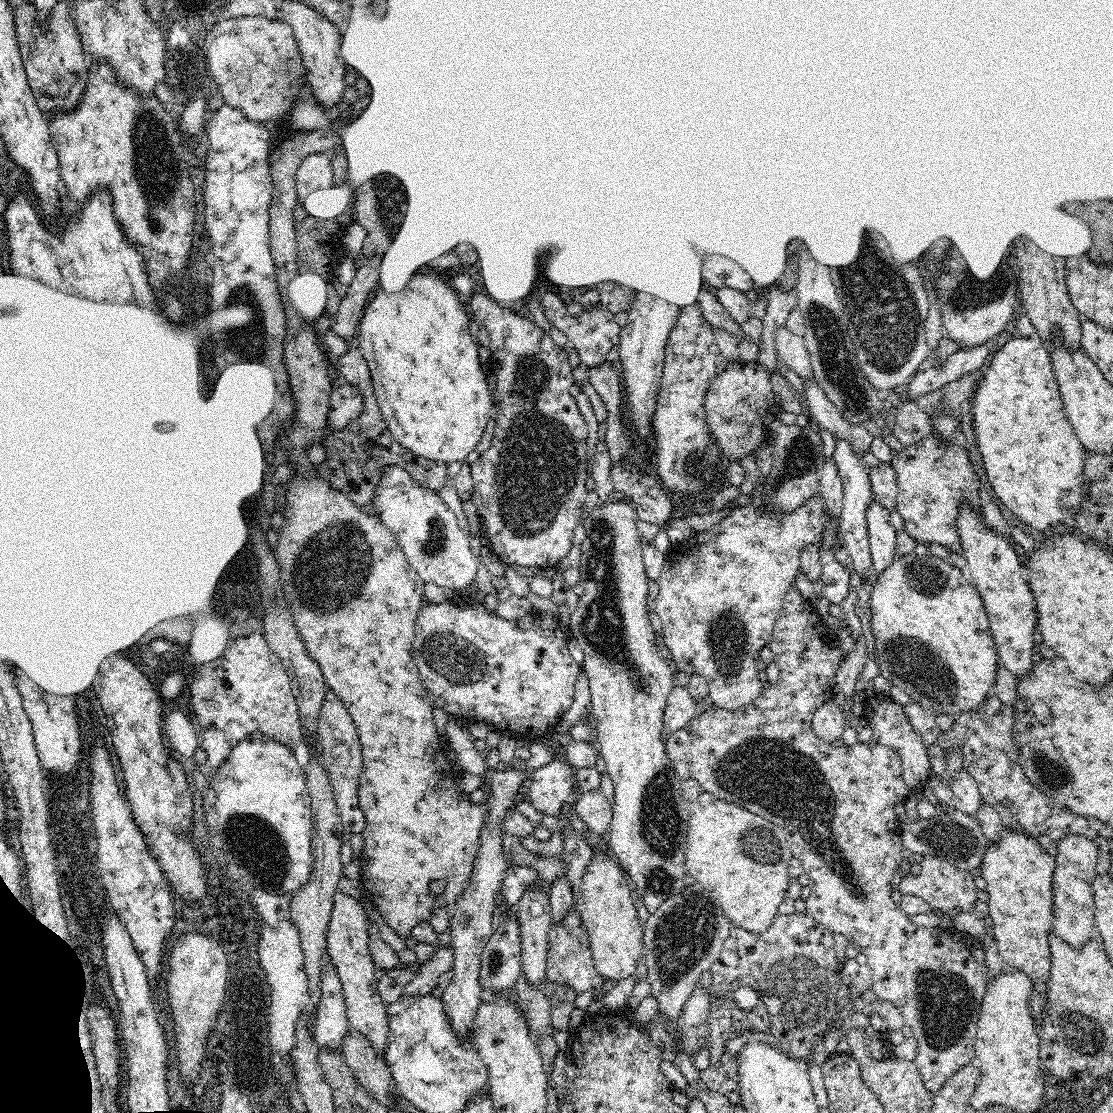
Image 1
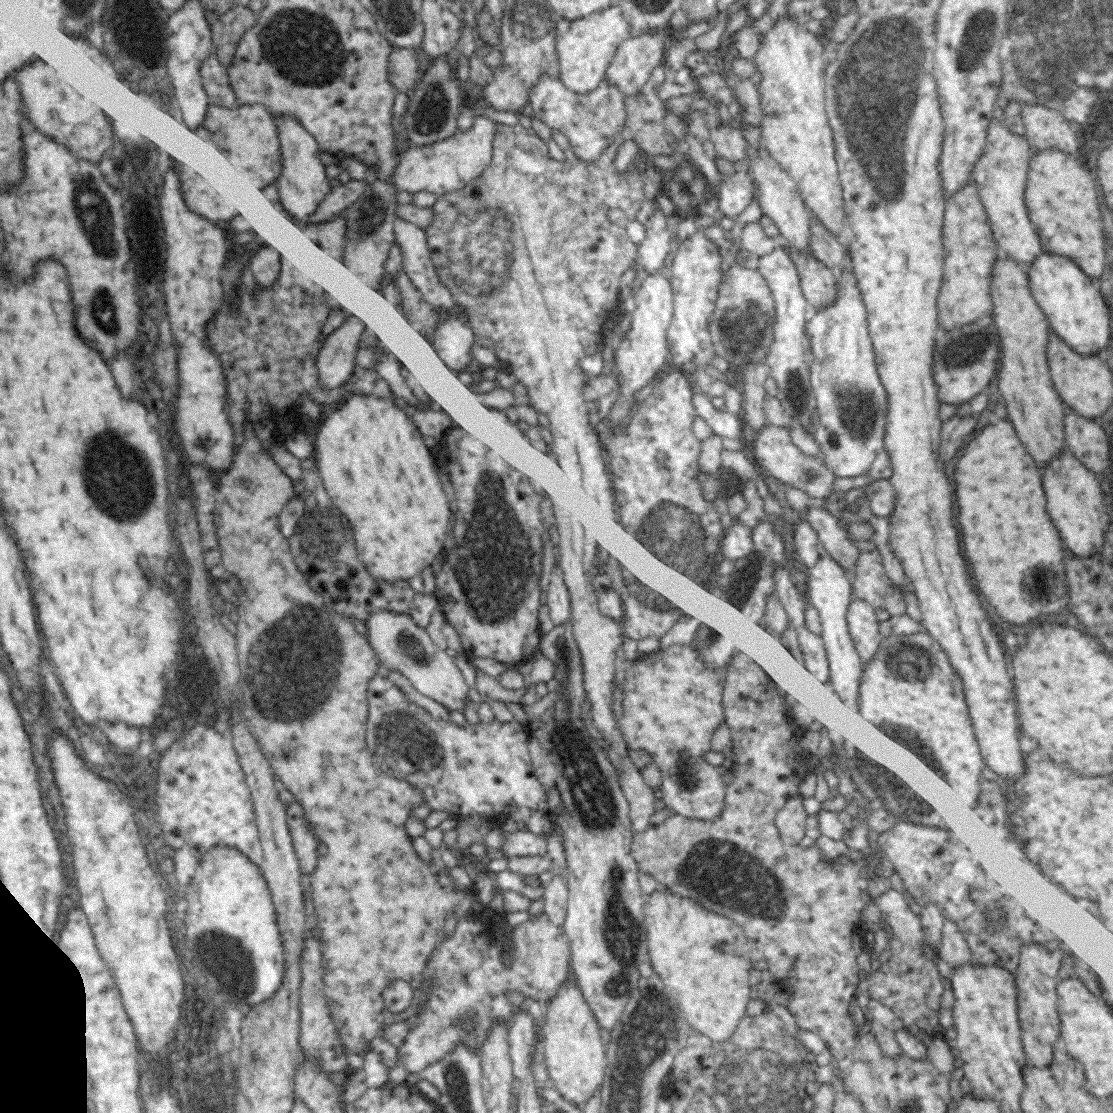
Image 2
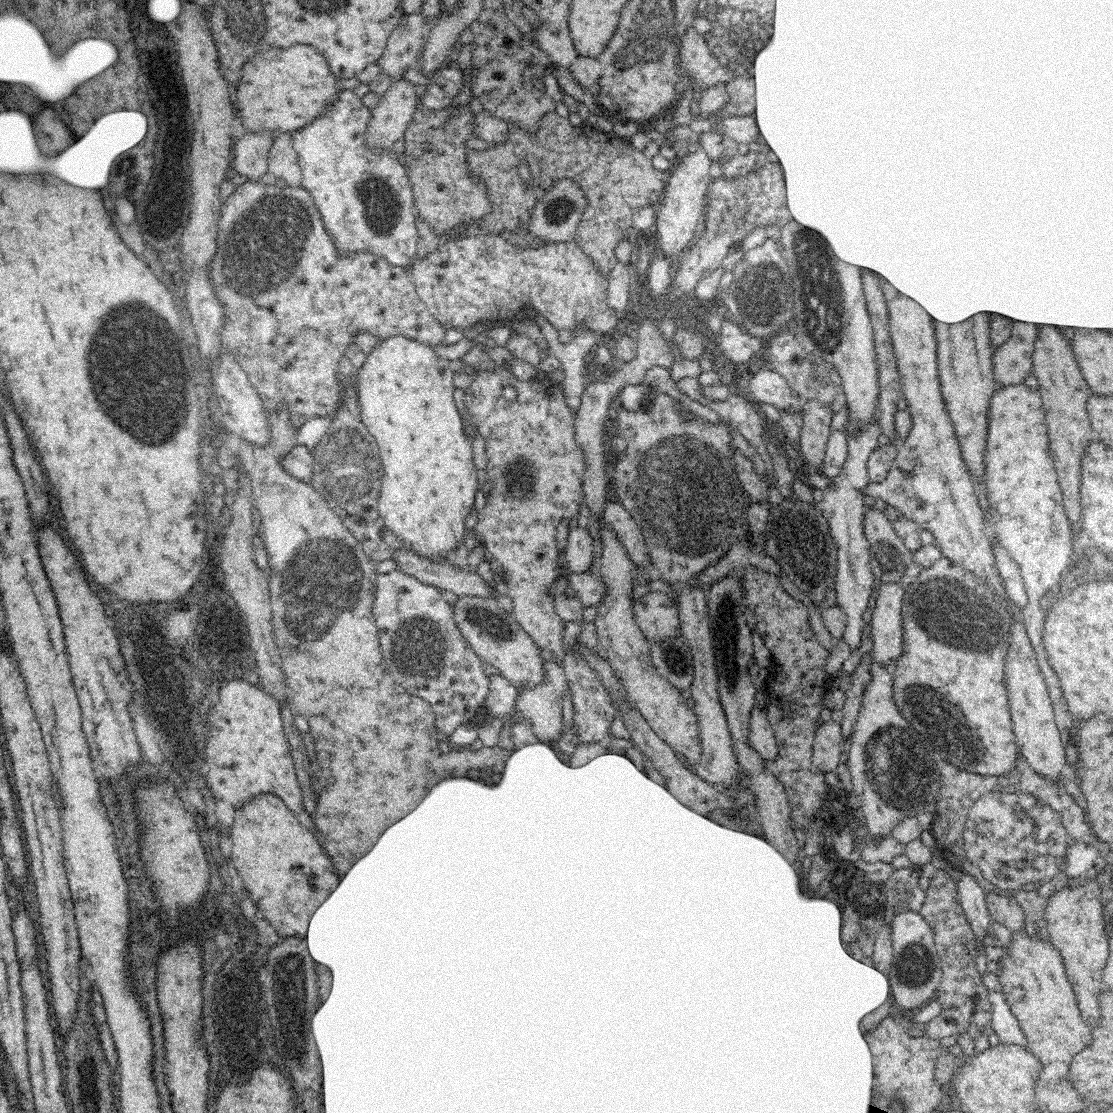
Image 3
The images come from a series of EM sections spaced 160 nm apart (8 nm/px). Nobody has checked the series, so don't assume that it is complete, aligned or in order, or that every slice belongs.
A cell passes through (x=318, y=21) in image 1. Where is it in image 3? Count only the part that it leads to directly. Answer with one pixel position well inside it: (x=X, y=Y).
(x=367, y=200)

